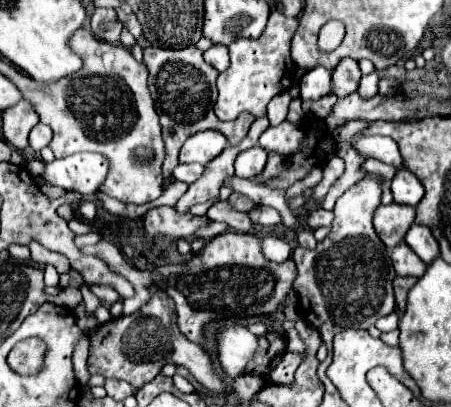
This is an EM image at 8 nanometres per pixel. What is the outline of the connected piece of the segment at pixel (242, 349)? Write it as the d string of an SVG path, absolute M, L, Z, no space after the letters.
M226 327L218 335L218 357L228 379L238 379L246 375L246 365L254 359L258 351L258 337L252 335L246 327Z

